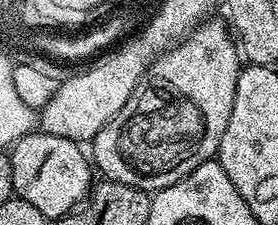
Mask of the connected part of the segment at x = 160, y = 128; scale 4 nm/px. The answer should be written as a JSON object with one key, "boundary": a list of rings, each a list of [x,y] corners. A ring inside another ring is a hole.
{"boundary":[[[207,18],[194,29],[190,35],[178,41],[172,48],[167,48],[161,56],[155,59],[154,63],[147,68],[145,74],[142,75],[140,83],[134,87],[134,92],[128,98],[128,102],[124,102],[124,106],[117,112],[109,122],[94,135],[92,147],[94,147],[94,156],[92,152],[92,164],[95,169],[102,171],[101,175],[107,180],[115,180],[121,184],[127,184],[133,188],[140,188],[144,192],[151,194],[160,191],[162,188],[172,186],[176,182],[183,180],[188,174],[192,174],[192,170],[196,170],[196,166],[200,166],[204,162],[215,159],[218,155],[218,147],[220,146],[220,138],[224,138],[224,130],[228,126],[228,118],[232,114],[232,102],[236,98],[236,82],[240,71],[240,48],[236,43],[235,37],[232,35],[231,29],[225,23],[222,24],[215,18]]]}

